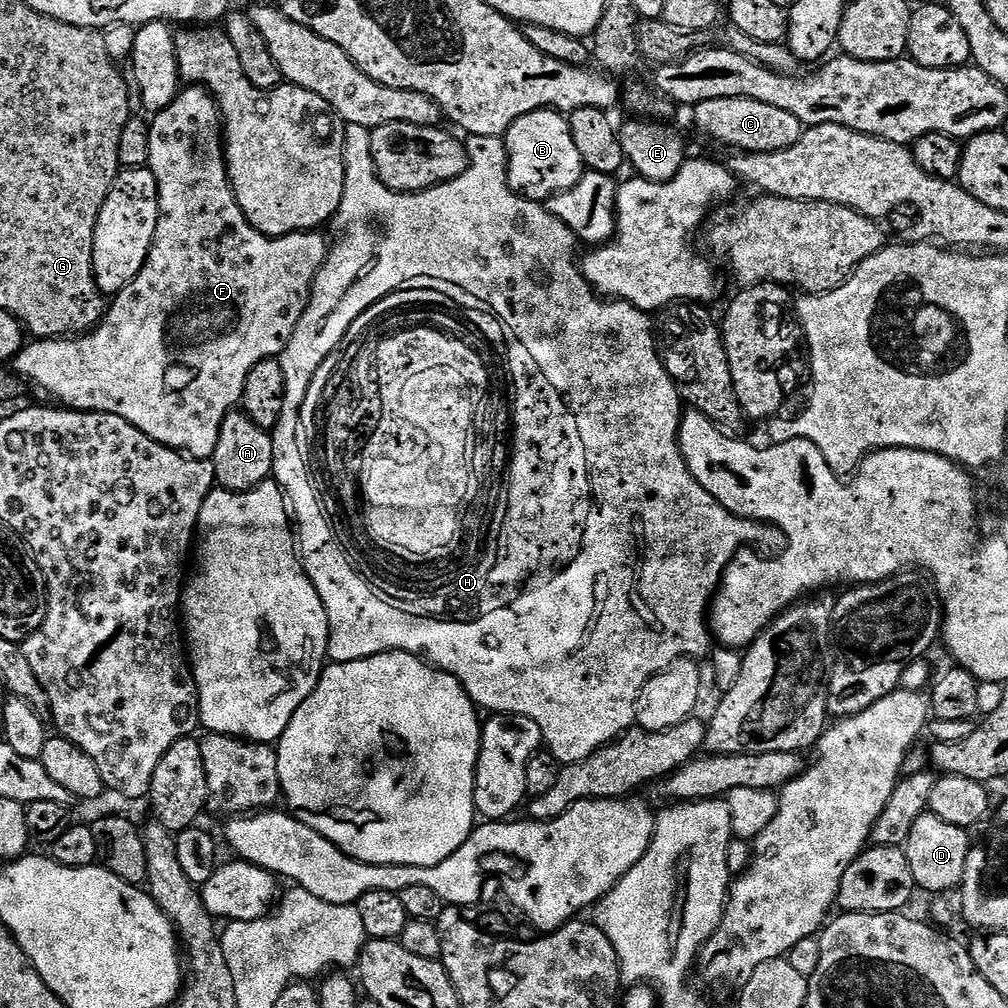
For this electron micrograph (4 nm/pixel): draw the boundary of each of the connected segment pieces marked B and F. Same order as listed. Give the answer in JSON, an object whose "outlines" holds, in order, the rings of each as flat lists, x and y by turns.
{"outlines":[[[543,108,526,114,510,126,502,139,508,151,508,185,525,200,547,202,552,196,578,186,584,177,582,154,574,146,574,134,570,134,565,113]],[[188,86,174,97,165,109,155,113,150,120,150,158,148,166,158,182,158,194,160,195,160,217,158,226,154,230,154,238,150,246,150,254,134,282,126,286,122,291,111,297,103,318,91,332,81,335,79,339,57,338,54,340,33,339,25,343,16,355,14,368,25,381,33,380,44,392,53,396,53,401,59,402,65,409,76,412,109,412,118,418,126,418,126,422,133,424,142,434,154,438,160,444,168,448,174,448,193,456,196,460,209,459,218,446,218,434,222,422,228,412,233,411,243,401,246,378,250,378,250,370,258,366,263,360,274,360,280,357,290,342,290,334,294,334,294,326,298,326,298,318,308,305,308,299,312,293,312,283,316,277,316,271,324,264,328,257,329,241,320,237,319,231,295,232,289,236,267,236,250,226,246,214,236,201,236,195,232,189,232,183,228,180,228,165,223,159,218,158,217,153,199,151,191,152,188,148,203,150,208,144,216,144,220,149,224,147,224,122,220,114,220,105,215,96,207,88]]]}

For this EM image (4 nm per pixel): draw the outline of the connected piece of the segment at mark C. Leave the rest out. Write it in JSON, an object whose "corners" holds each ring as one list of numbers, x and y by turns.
{"corners":[[714,98,699,105,697,112,700,112,696,116,697,126,710,139,736,152,773,152,789,148,798,142,802,131,802,125,794,114,786,114,786,110,778,110,778,106,766,106,766,102]]}

